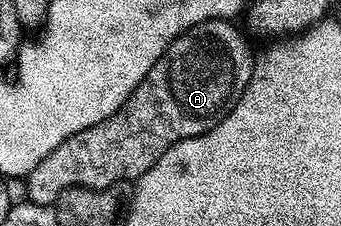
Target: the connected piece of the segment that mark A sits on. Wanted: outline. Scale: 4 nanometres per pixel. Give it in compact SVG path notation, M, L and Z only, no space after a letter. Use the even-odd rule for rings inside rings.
M209 19L200 25L190 27L180 37L176 37L168 45L168 49L148 69L144 81L136 85L136 89L108 117L99 123L93 123L88 129L76 133L65 139L40 165L30 167L30 176L26 179L25 198L36 205L45 207L57 204L59 195L70 187L87 187L88 189L104 189L113 183L126 183L136 181L156 161L160 161L163 153L172 145L205 131L211 131L221 119L230 114L230 110L238 103L238 98L244 93L248 81L252 77L256 59L250 56L250 47L246 39L234 28L233 22L224 19Z

